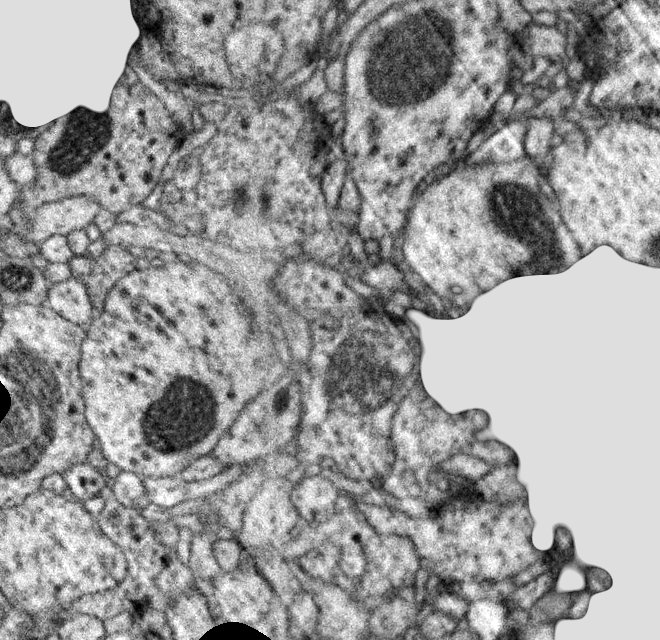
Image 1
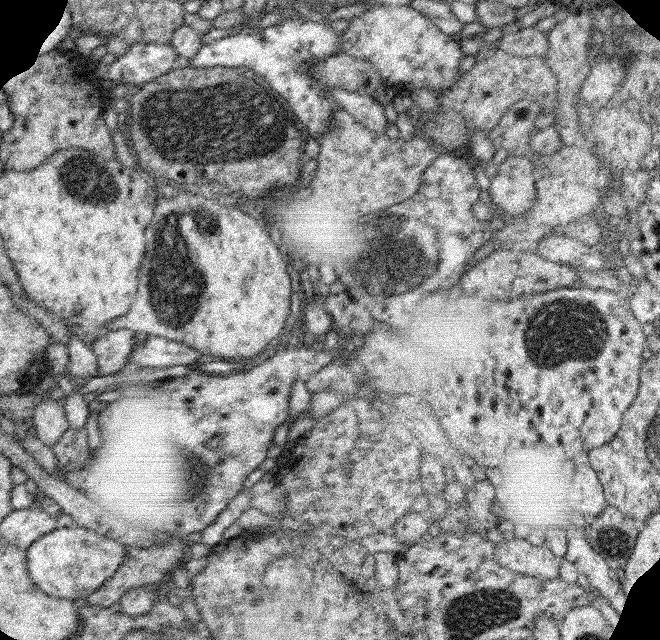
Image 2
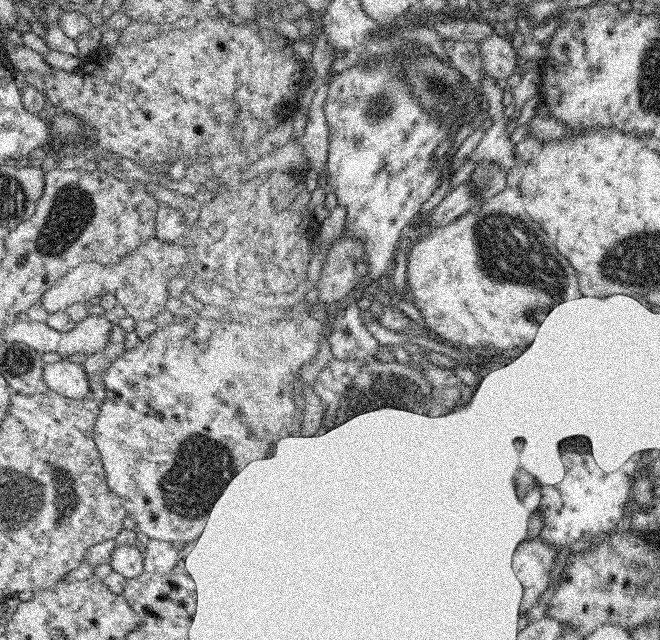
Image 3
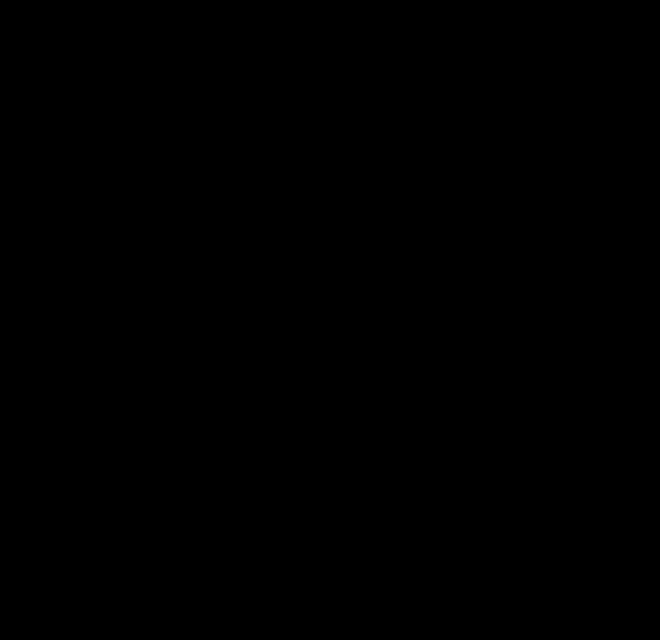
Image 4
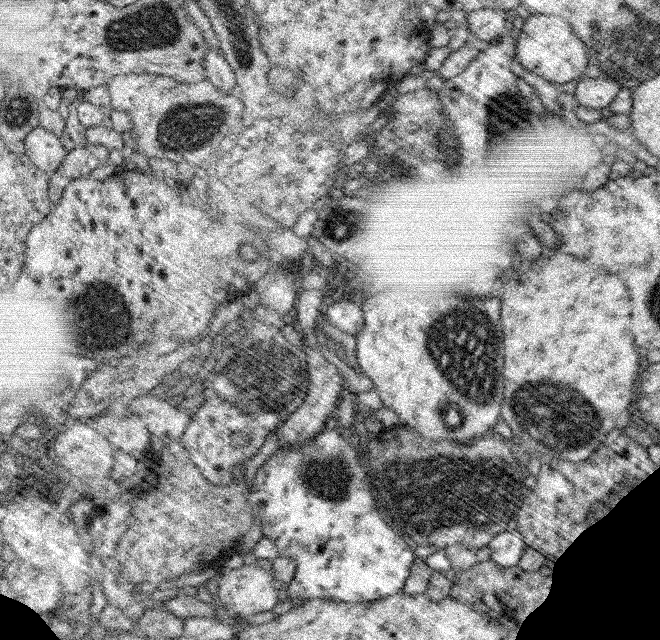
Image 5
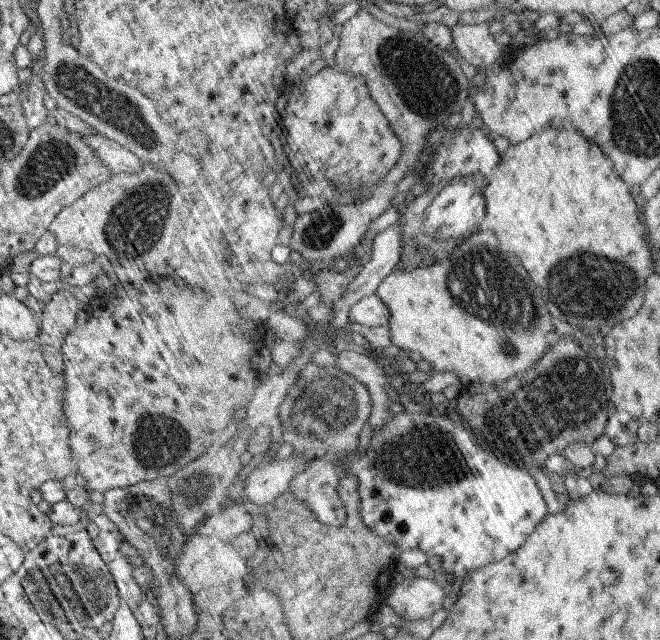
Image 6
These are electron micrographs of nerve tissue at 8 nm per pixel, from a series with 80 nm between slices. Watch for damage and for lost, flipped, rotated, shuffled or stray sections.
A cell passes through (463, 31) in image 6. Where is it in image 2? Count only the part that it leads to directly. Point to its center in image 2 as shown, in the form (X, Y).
(49, 422)

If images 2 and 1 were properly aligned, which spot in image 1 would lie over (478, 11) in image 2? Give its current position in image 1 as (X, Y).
(447, 619)

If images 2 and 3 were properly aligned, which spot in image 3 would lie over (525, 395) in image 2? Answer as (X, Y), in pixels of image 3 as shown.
(181, 407)

